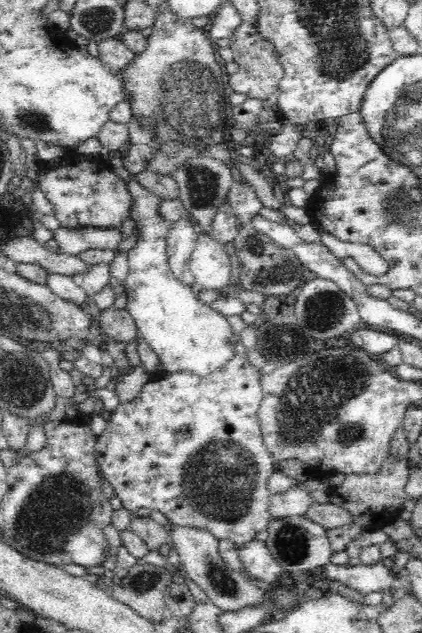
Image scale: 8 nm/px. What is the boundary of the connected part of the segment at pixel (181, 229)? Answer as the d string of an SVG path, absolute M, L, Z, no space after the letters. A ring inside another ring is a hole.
M179 220L171 224L167 238L169 265L172 274L180 280L181 284L192 287L196 278L192 276L188 266L192 248L196 241L197 232L186 220Z

